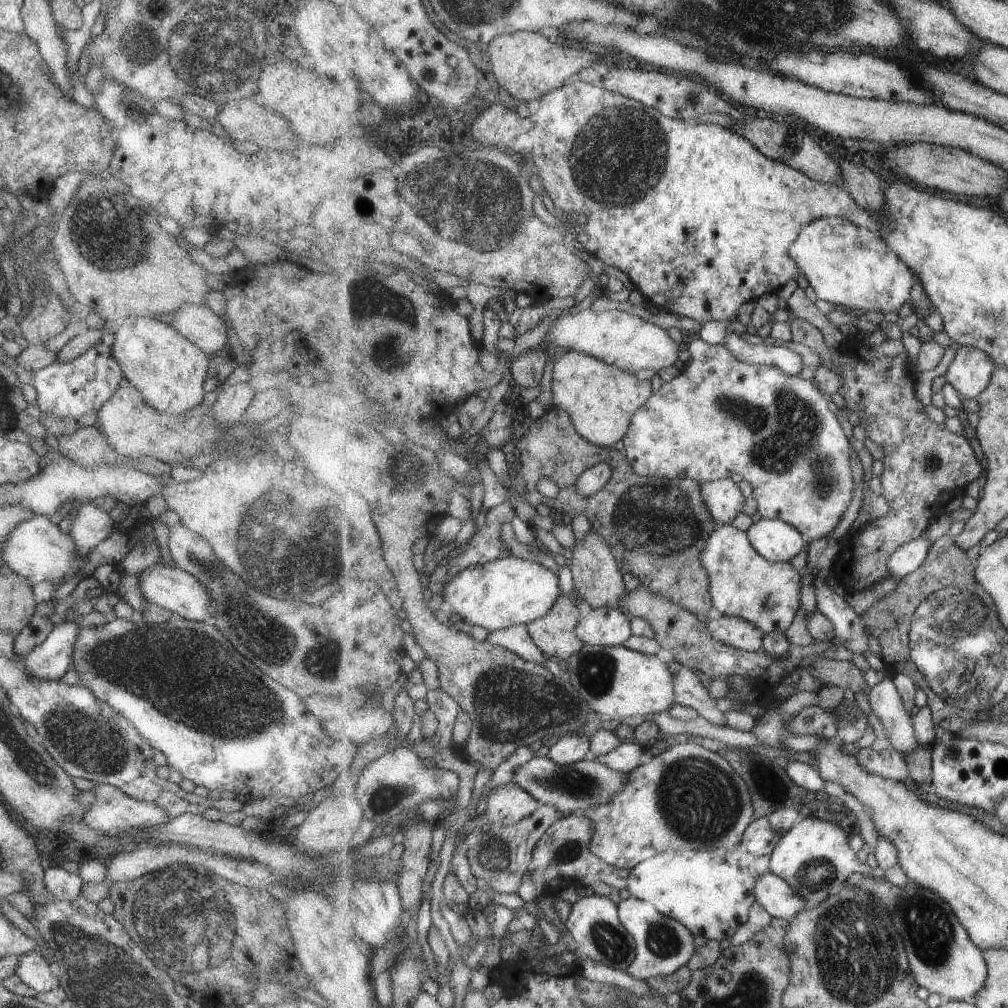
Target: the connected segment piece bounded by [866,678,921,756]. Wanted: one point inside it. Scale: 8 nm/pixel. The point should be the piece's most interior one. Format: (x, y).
(885, 700)

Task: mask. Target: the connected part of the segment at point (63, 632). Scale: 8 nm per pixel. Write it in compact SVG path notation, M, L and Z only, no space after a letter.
M64 619L61 623L53 624L53 628L49 630L49 634L42 640L43 645L37 646L25 656L25 667L34 678L38 680L55 680L60 679L68 667L71 667L71 660L73 660L73 642L77 638L79 626L73 621Z

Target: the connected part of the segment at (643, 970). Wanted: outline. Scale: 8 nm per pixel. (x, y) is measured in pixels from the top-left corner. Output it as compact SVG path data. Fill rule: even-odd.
M630 896L628 899L621 900L618 908L621 922L636 940L637 958L627 970L633 978L647 982L651 977L669 976L687 965L694 957L696 953L695 944L693 944L695 934L679 920L661 914L652 902Z

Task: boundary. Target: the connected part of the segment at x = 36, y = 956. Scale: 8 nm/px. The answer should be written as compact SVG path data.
M37 951L17 955L13 975L37 993L53 989L59 981L56 969Z

